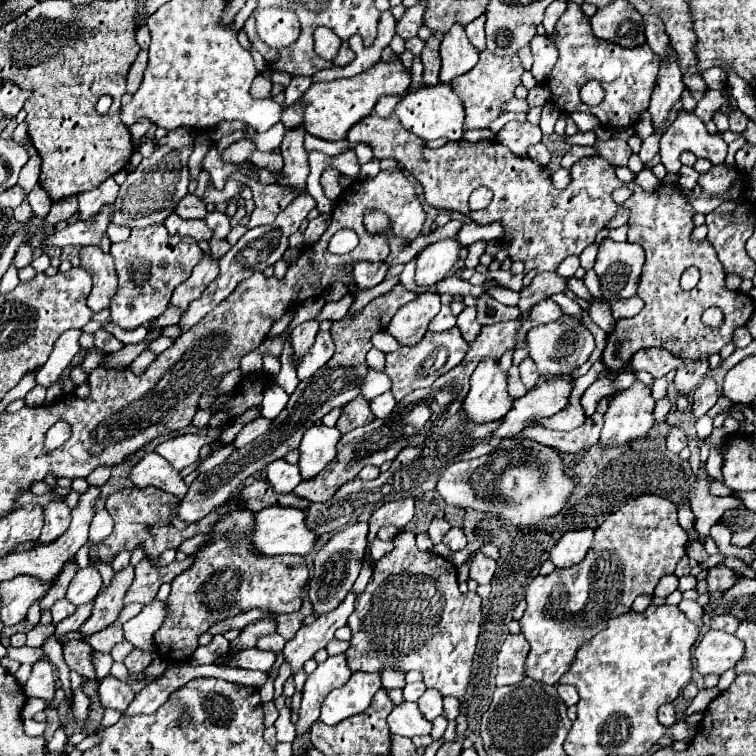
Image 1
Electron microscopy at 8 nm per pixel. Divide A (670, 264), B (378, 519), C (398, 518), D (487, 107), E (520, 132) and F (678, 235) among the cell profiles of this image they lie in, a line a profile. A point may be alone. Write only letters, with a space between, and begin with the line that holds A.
A F
B C
D
E

